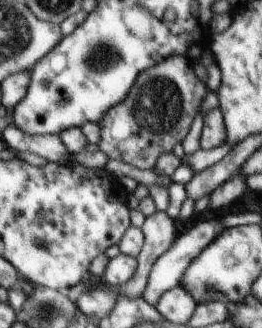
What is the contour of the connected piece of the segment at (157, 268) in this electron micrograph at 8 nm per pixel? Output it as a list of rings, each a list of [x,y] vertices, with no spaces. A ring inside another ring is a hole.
[[[212,219],[211,221],[200,221],[194,225],[190,231],[181,229],[174,244],[152,265],[146,290],[142,293],[142,298],[149,305],[156,305],[160,301],[160,297],[180,284],[180,279],[184,275],[184,271],[188,265],[198,256],[222,231],[224,231],[222,219]]]

